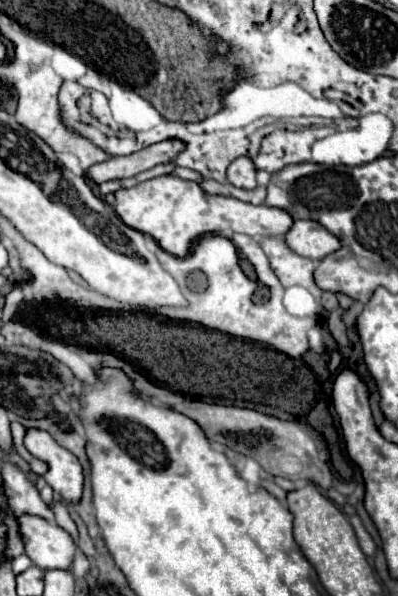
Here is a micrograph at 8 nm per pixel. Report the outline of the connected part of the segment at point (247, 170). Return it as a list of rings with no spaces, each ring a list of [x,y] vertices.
[[[249,157],[235,159],[227,169],[227,181],[241,189],[255,189],[257,187],[257,169]]]

